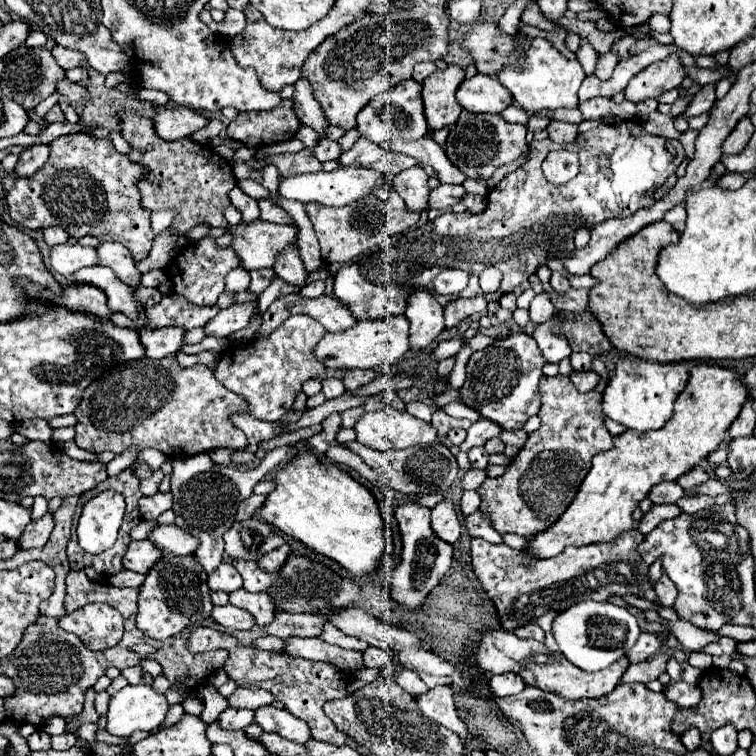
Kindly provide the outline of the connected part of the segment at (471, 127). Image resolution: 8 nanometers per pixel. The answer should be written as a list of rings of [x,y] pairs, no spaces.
[[[462,112],[458,122],[450,128],[446,154],[468,178],[492,178],[496,168],[510,164],[524,156],[528,150],[526,144],[526,126],[524,124],[510,124],[500,114],[470,114]]]

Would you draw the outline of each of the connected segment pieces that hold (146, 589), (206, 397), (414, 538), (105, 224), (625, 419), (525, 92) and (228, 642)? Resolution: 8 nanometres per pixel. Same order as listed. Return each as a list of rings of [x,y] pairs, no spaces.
[[[162,556],[158,564],[154,564],[152,570],[146,574],[146,580],[140,586],[136,626],[150,638],[164,640],[170,634],[178,634],[192,622],[202,622],[204,618],[210,618],[212,608],[214,604],[210,600],[210,588],[206,584],[206,570],[198,566],[198,560],[194,556]]]
[[[166,356],[160,360],[152,358],[140,358],[132,362],[124,362],[122,366],[102,374],[98,380],[94,380],[84,396],[80,406],[74,410],[74,416],[78,418],[76,428],[76,444],[82,450],[88,452],[104,452],[110,450],[114,454],[122,454],[130,448],[144,450],[144,448],[156,448],[164,452],[168,458],[188,458],[200,452],[214,452],[218,448],[238,448],[246,446],[246,434],[232,426],[230,416],[248,412],[246,400],[240,394],[234,394],[226,390],[216,378],[214,372],[206,366],[192,366],[182,368],[176,362],[176,356]]]
[[[416,500],[402,504],[396,510],[396,520],[402,534],[402,562],[400,566],[392,568],[388,578],[384,580],[384,586],[390,588],[390,594],[396,602],[404,604],[408,610],[416,610],[422,606],[424,598],[430,594],[430,590],[440,582],[440,578],[448,572],[452,566],[452,544],[442,542],[438,534],[434,534],[430,526],[430,510],[428,506],[420,506]]]
[[[70,134],[54,140],[50,148],[52,148],[50,158],[32,176],[26,178],[4,176],[6,202],[12,220],[18,222],[22,228],[32,230],[42,230],[46,226],[60,226],[76,240],[92,234],[94,238],[98,238],[98,242],[122,242],[134,254],[134,260],[140,262],[148,258],[154,232],[150,228],[150,210],[142,206],[142,194],[138,190],[138,182],[142,182],[148,176],[148,170],[144,166],[138,166],[136,162],[130,162],[126,156],[118,154],[110,138],[100,140],[90,134]]]
[[[620,358],[614,368],[614,376],[606,384],[602,410],[608,418],[624,424],[630,430],[658,430],[672,416],[674,400],[684,390],[686,382],[688,372],[682,364],[656,364],[640,358]]]
[[[530,38],[530,50],[526,52],[526,58],[522,60],[522,70],[502,70],[502,74],[496,74],[496,80],[510,90],[514,100],[524,110],[556,110],[556,108],[576,108],[578,106],[578,88],[582,80],[586,78],[584,68],[578,60],[570,60],[560,54],[560,50],[544,40],[544,38]]]
[[[196,628],[190,634],[188,648],[192,652],[226,648],[230,652],[230,656],[224,664],[224,670],[230,676],[230,680],[234,680],[238,686],[244,686],[244,688],[264,688],[264,690],[272,692],[274,698],[280,700],[292,716],[296,716],[296,718],[300,718],[308,724],[310,736],[314,740],[330,742],[330,744],[336,744],[336,746],[346,744],[346,734],[342,734],[330,722],[330,718],[326,714],[322,714],[322,706],[328,700],[348,696],[348,684],[354,678],[352,672],[338,670],[330,662],[310,662],[310,660],[292,658],[292,656],[278,654],[278,652],[262,652],[262,650],[254,650],[254,648],[248,648],[248,646],[238,646],[236,638],[232,638],[230,634],[224,634],[224,632],[216,632],[212,628]]]

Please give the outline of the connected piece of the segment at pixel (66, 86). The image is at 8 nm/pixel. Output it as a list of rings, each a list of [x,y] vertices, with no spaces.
[[[62,80],[60,84],[58,84],[58,90],[74,104],[74,102],[84,102],[84,104],[88,104],[90,102],[90,92],[84,88],[84,86],[80,86],[80,84],[72,84],[70,80]]]

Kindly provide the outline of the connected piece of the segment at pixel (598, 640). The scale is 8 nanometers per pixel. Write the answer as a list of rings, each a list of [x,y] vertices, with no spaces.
[[[578,602],[558,614],[552,634],[560,646],[560,652],[572,664],[582,666],[582,670],[596,672],[626,656],[626,650],[630,650],[640,636],[640,626],[636,616],[632,616],[626,608],[610,602]]]

